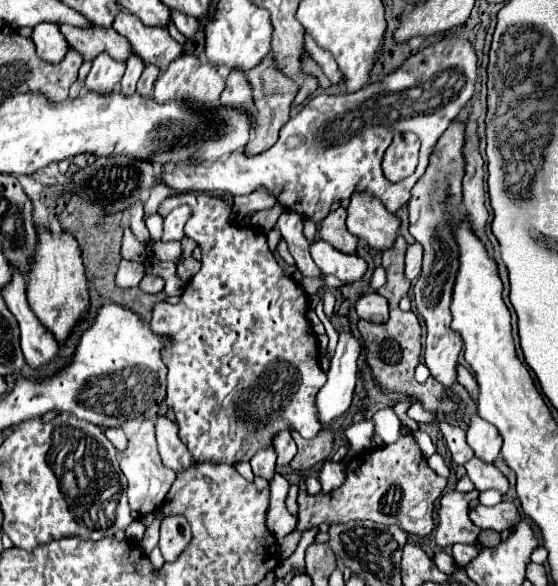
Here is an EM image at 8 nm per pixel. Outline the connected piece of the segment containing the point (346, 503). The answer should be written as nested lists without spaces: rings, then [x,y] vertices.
[[[403,430],[397,442],[355,456],[347,464],[343,486],[331,490],[329,494],[321,492],[317,496],[309,496],[304,480],[298,485],[297,528],[279,540],[279,554],[291,556],[299,544],[301,534],[323,522],[331,526],[349,520],[373,520],[387,526],[395,524],[407,534],[429,536],[433,530],[433,504],[445,490],[447,480],[427,466],[427,458],[423,456],[415,436]]]

